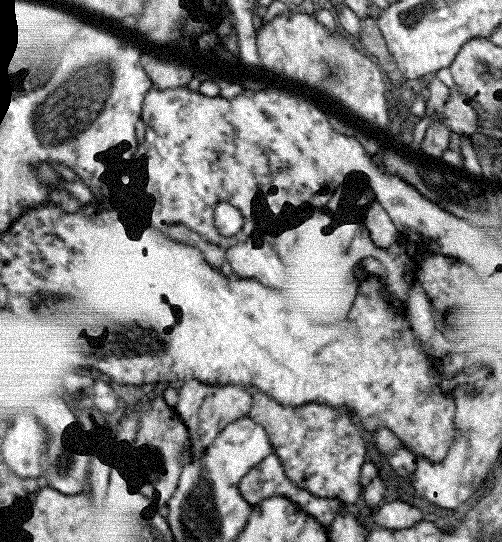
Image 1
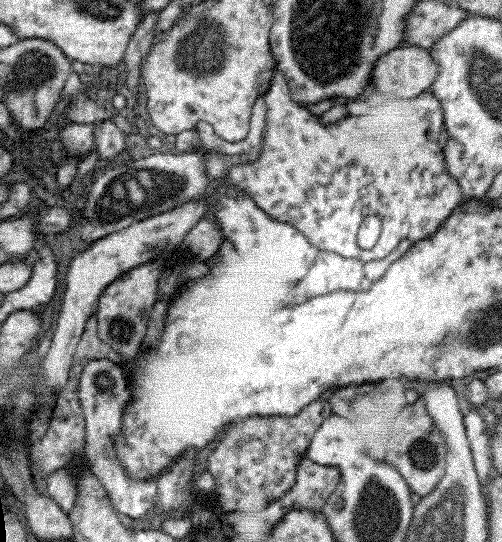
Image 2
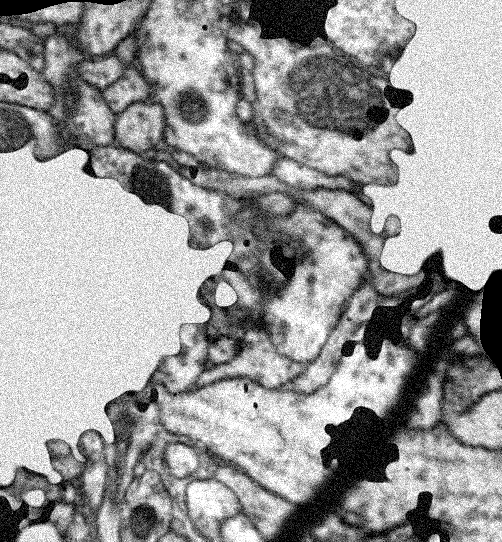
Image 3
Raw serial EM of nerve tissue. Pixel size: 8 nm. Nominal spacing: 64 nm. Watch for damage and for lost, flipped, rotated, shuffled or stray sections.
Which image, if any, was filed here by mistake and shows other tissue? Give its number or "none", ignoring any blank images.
none

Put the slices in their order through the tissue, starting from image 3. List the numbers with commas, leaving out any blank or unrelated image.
3, 2, 1

